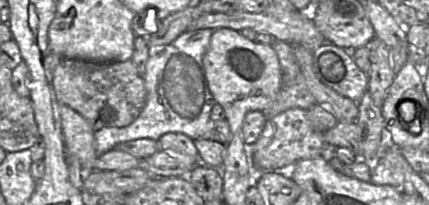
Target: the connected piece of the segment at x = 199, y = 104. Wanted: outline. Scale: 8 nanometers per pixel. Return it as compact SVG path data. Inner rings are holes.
M210 28L187 30L169 44L149 47L149 57L143 75L146 88L145 105L130 125L105 127L95 132L97 156L126 141L158 141L166 133L182 133L194 140L215 128L211 111L217 102L209 90L203 68L203 57L213 31Z

